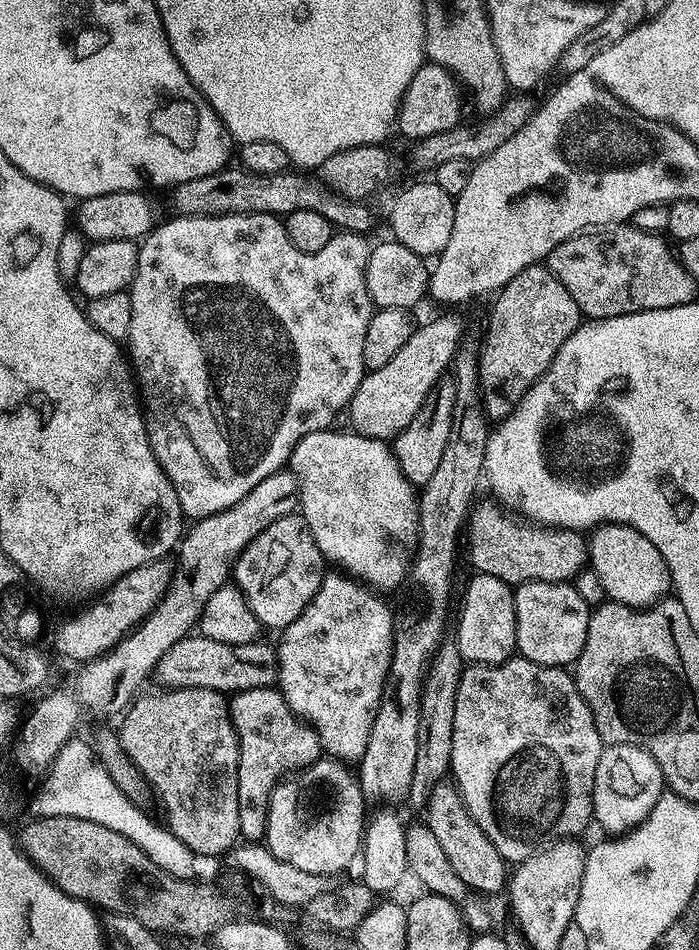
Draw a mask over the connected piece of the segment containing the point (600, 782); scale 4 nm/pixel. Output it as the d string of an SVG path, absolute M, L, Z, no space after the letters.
M609 744L604 753L598 758L598 770L594 774L594 802L592 803L592 814L595 823L601 824L608 834L624 834L638 827L650 810L658 802L658 798L666 790L664 775L656 761L640 744Z

